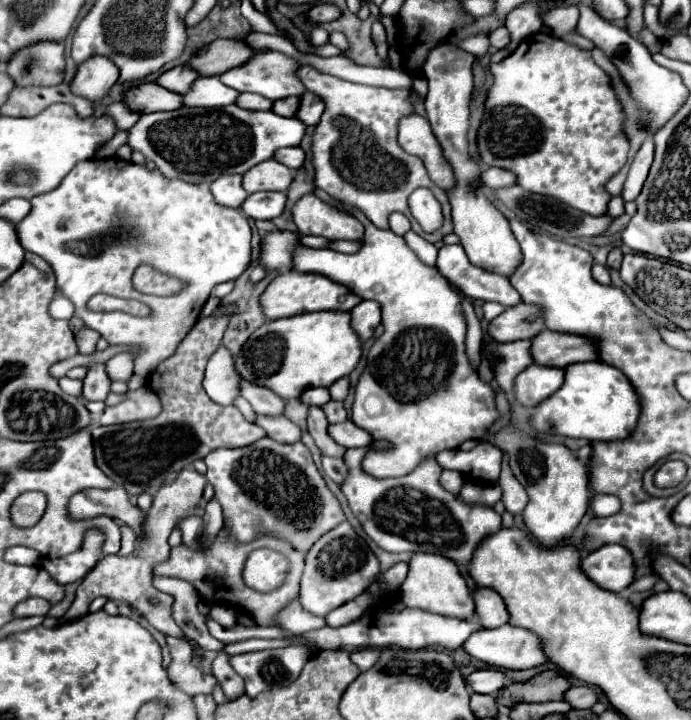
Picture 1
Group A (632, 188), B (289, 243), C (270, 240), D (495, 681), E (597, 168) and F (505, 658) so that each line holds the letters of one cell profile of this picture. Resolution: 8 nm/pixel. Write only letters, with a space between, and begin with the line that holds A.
A
B C
D
E
F

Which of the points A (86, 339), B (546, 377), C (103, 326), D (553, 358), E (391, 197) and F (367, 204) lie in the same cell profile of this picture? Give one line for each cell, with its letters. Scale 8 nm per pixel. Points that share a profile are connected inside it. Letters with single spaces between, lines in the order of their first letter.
A
B
C
D
E F

